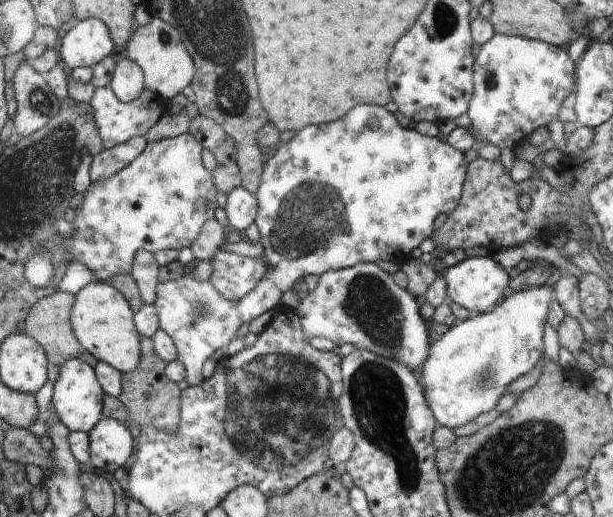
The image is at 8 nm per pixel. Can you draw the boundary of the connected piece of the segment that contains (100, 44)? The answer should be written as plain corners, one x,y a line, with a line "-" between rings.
99,18
78,20
62,39
60,62
67,70
92,67
101,59
118,52
110,28

